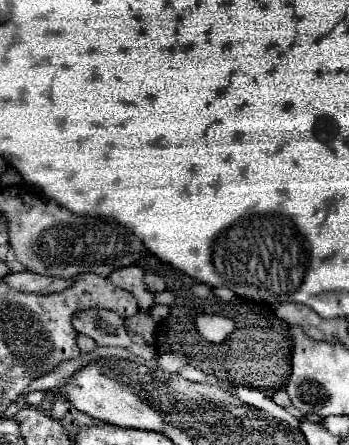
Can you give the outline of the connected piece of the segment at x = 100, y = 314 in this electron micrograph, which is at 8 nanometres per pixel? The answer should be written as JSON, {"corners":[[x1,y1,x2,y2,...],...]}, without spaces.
{"corners":[[103,308,79,310,73,316,73,328,85,336,91,336,101,346,129,348,131,344,131,338,127,336,121,316,113,310]]}

